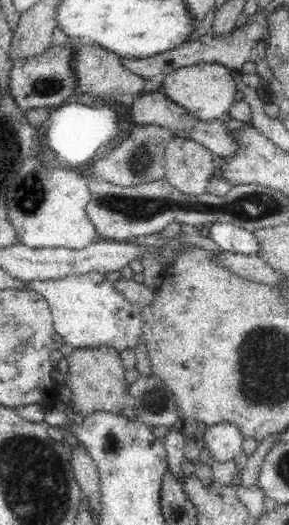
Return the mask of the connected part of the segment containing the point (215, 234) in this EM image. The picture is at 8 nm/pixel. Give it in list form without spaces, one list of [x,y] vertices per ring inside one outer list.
[[[214,222],[206,234],[221,250],[242,255],[258,256],[260,244],[253,232],[235,226],[232,222]]]

